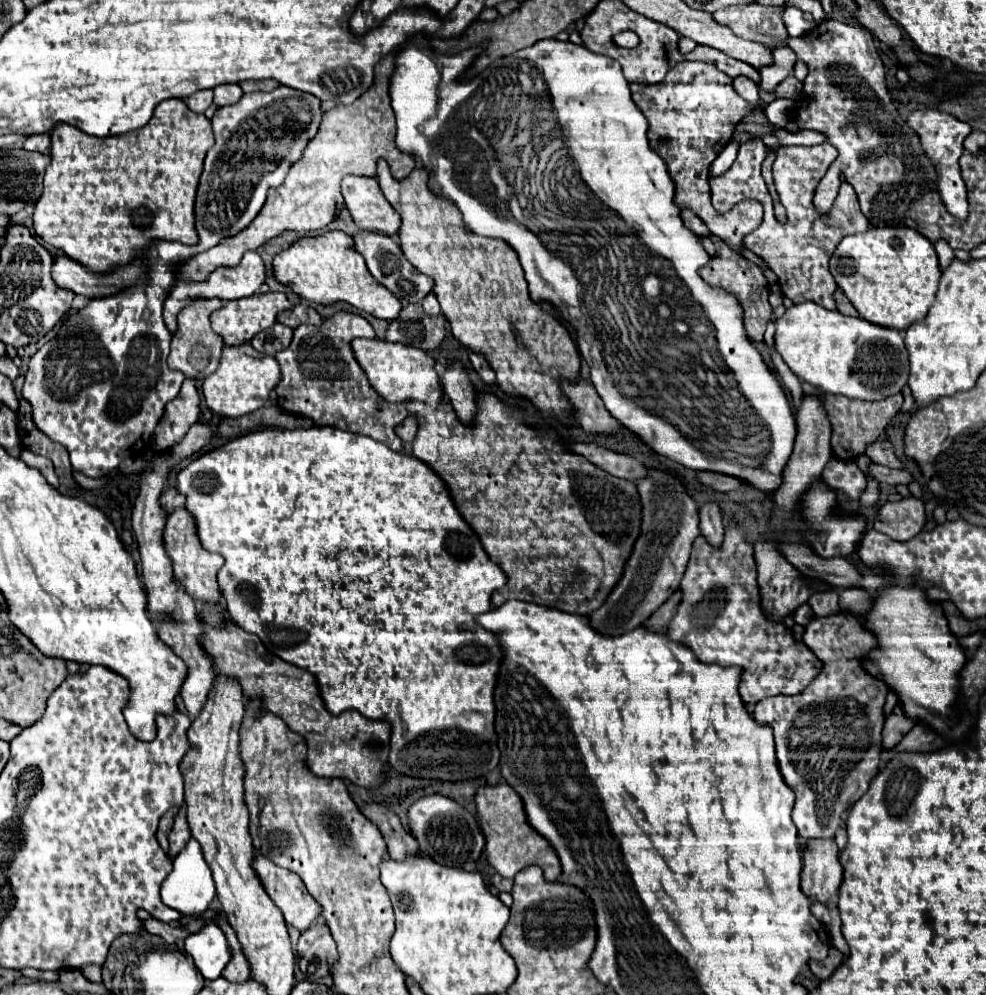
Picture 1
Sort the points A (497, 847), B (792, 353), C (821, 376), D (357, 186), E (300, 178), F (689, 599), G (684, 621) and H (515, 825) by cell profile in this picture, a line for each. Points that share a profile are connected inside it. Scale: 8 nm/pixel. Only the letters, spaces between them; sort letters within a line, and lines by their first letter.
A H
B C
D
E
F G

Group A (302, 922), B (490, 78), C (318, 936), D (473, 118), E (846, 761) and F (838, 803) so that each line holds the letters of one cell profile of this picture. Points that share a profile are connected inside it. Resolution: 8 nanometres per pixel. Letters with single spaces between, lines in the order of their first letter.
A
B D
C
E F

